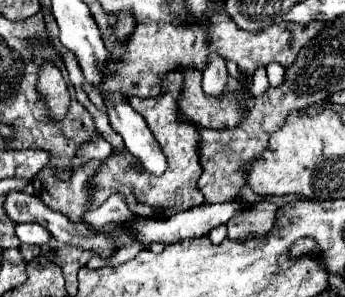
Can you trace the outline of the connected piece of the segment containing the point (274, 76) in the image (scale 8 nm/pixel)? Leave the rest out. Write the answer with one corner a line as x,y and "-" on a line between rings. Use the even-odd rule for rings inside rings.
270,62
266,66
268,70
268,80
272,86
280,86
282,84
282,78
284,78
284,66
280,66
278,62

